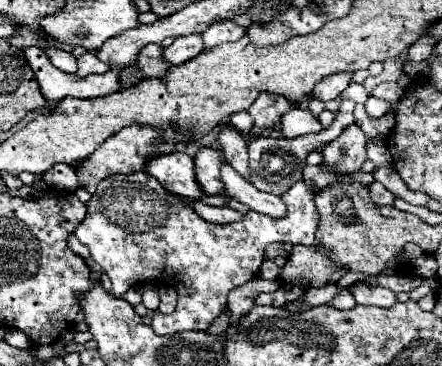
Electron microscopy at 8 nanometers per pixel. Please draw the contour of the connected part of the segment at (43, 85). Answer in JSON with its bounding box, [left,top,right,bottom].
[22,47,120,103]

